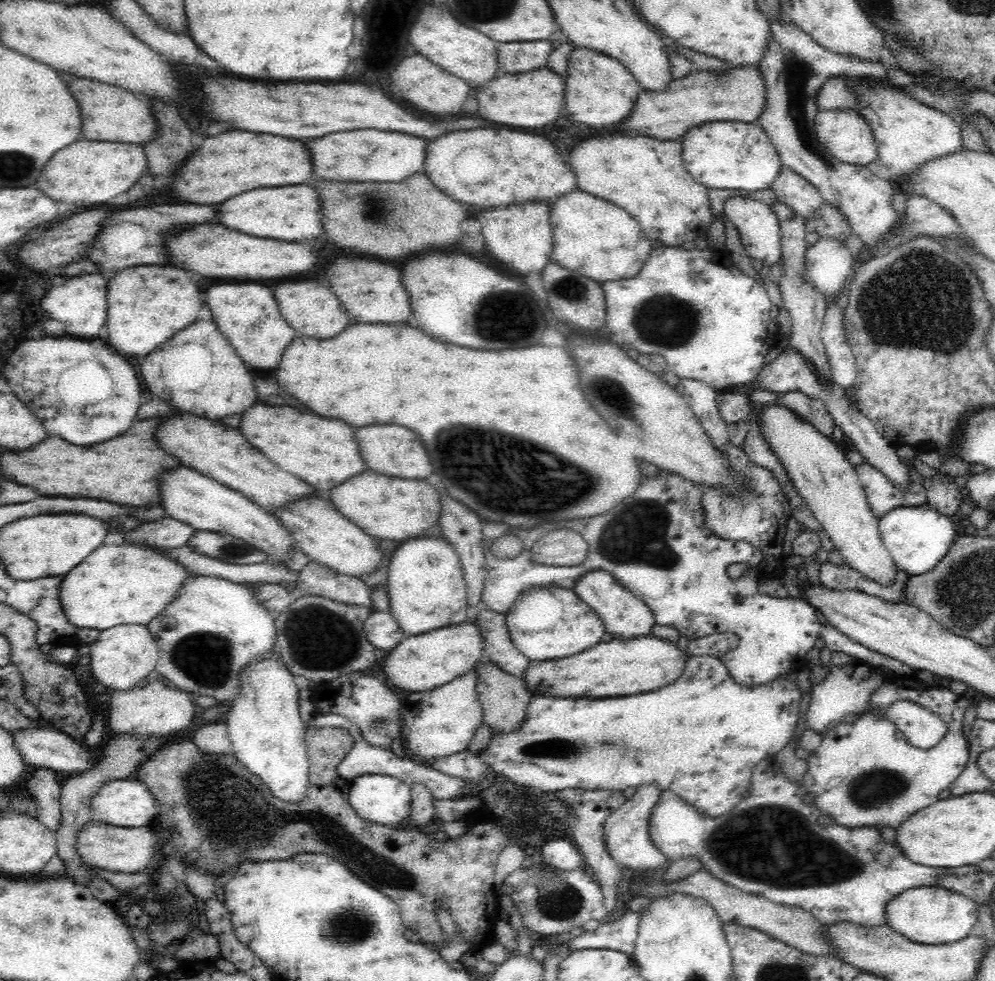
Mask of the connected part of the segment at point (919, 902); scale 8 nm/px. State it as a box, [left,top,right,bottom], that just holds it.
[884,886,978,944]

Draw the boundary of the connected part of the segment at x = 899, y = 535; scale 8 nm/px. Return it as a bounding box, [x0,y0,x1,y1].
[877,503,956,576]

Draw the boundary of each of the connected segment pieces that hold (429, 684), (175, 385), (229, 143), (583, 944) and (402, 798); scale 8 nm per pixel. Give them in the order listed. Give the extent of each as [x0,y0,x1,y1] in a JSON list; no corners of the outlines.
[[376,619,484,693],[140,320,258,420],[168,130,312,204],[568,911,640,955],[348,774,414,829]]

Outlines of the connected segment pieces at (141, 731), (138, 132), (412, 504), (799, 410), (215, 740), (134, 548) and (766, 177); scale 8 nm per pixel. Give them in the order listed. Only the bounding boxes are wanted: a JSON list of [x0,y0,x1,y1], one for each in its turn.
[[106,679,199,736],[67,77,158,145],[328,470,440,541],[774,391,836,436],[193,719,233,753],[60,544,190,631],[682,120,780,190]]

